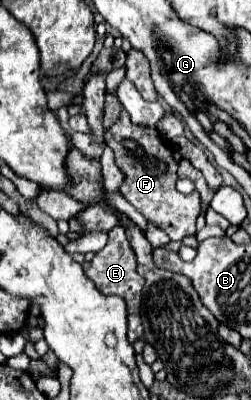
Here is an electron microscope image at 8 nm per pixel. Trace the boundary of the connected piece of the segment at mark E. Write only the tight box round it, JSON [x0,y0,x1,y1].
[86,227,144,341]

